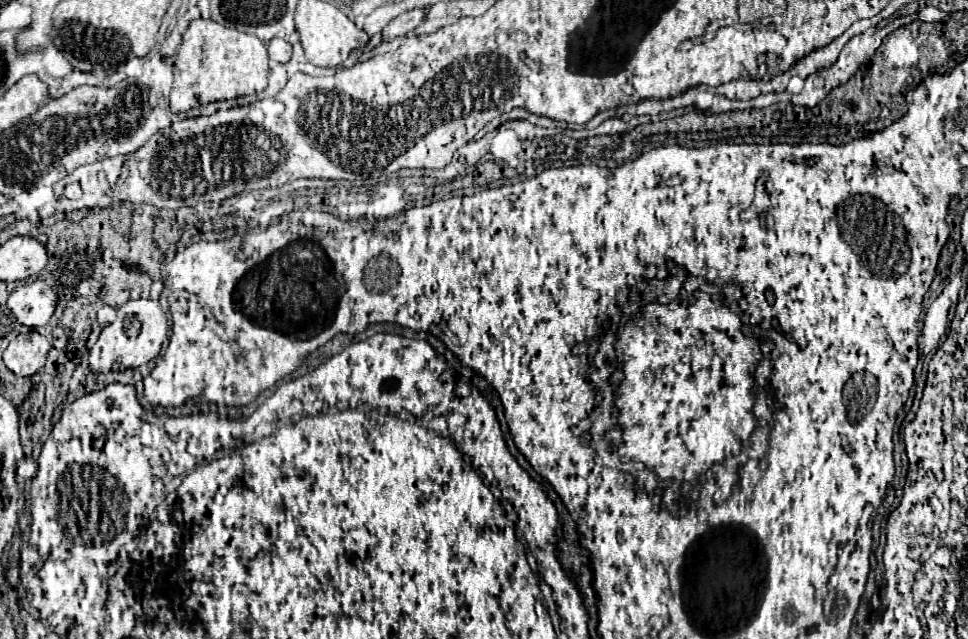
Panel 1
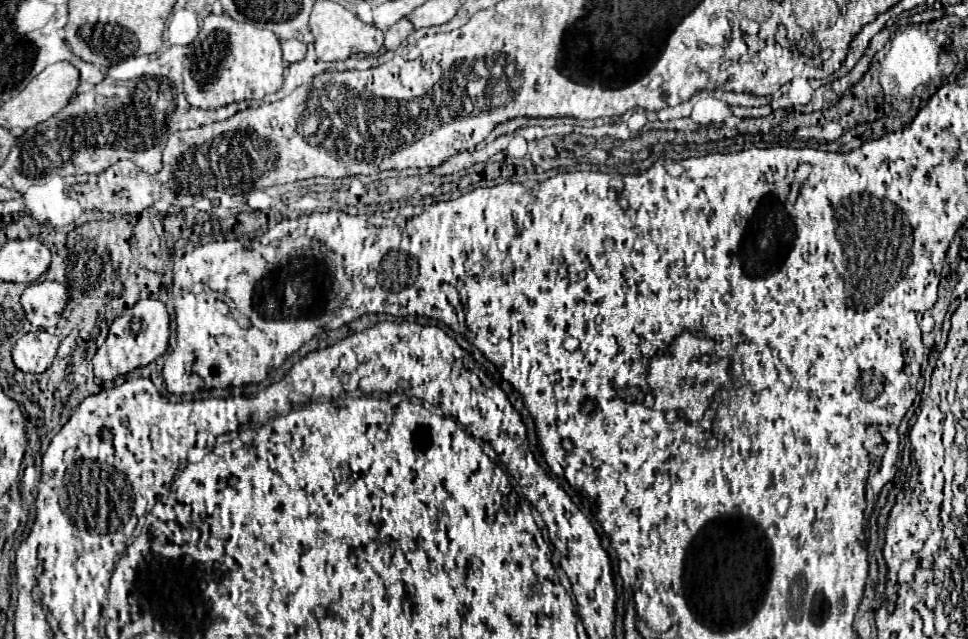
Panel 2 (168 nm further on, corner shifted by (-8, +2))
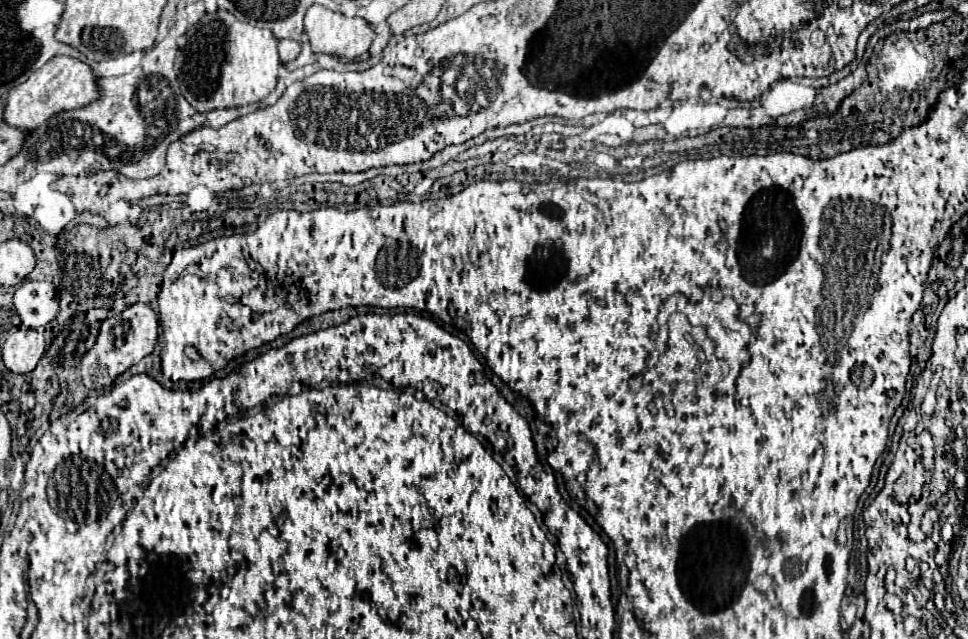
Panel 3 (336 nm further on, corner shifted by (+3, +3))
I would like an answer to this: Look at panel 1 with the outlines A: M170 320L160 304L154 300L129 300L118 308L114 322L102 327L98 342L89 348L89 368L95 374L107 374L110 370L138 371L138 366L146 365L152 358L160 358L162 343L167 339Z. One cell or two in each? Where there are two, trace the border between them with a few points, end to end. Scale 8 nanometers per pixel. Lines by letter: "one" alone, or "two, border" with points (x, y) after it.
A: one

